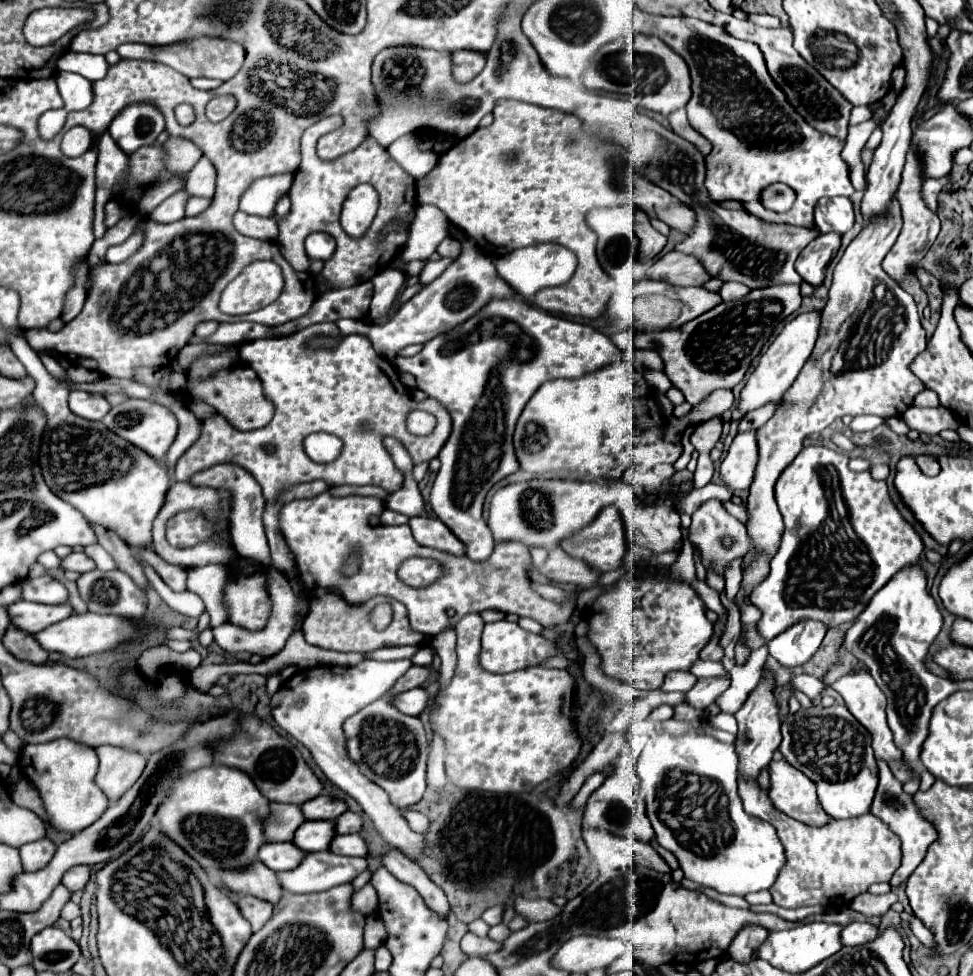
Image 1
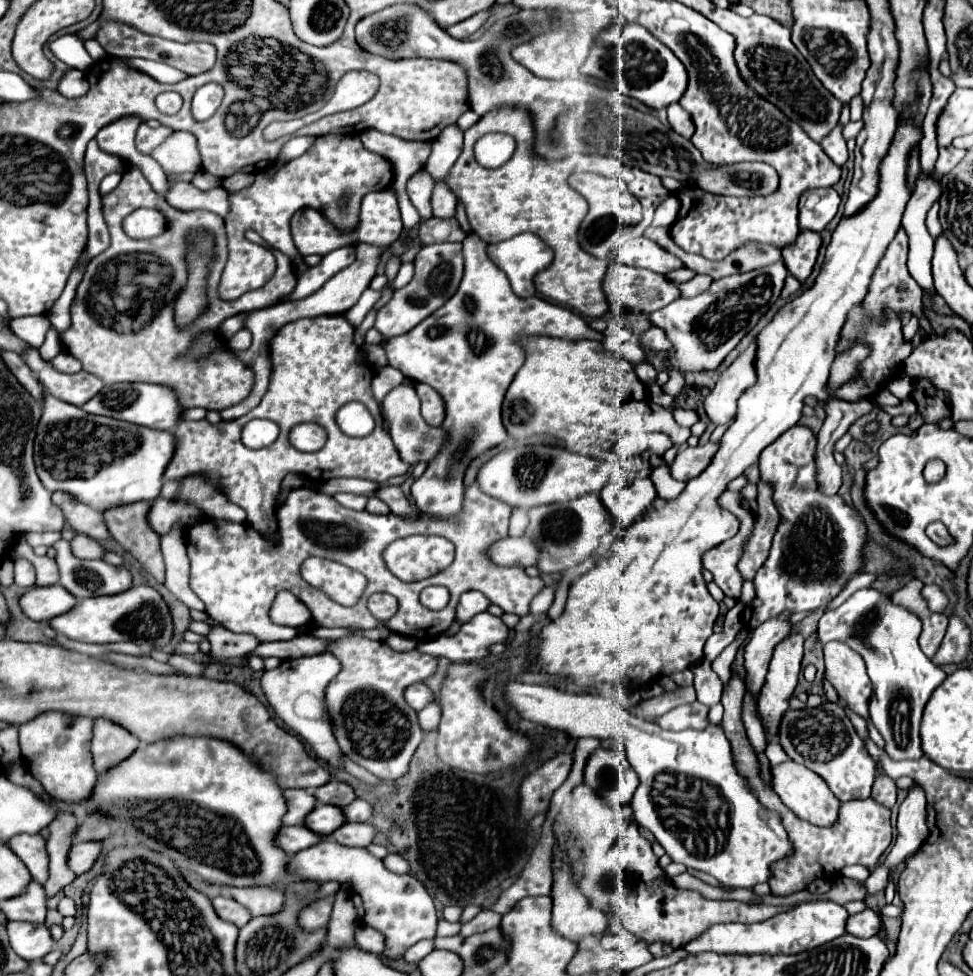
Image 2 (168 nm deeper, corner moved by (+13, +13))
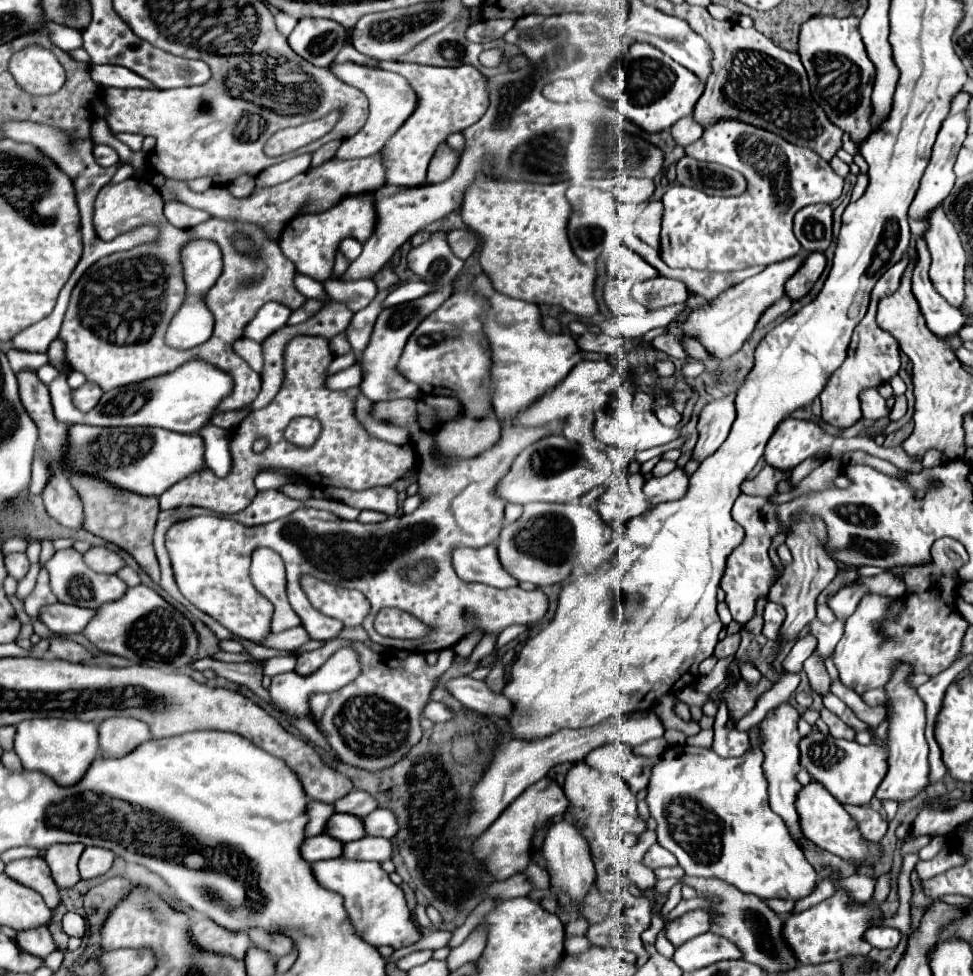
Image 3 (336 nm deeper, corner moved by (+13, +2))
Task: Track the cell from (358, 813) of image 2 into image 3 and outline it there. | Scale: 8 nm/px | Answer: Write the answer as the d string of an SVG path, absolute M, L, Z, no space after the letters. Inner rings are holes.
M377 808L373 814L367 814L363 818L365 832L369 836L383 836L383 838L393 838L397 834L397 820L391 810Z

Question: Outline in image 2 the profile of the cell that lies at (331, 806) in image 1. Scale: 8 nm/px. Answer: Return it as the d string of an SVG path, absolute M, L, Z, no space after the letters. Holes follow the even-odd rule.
M329 781L327 785L315 789L315 797L319 803L329 803L337 807L347 807L353 799L357 799L353 787L341 781Z

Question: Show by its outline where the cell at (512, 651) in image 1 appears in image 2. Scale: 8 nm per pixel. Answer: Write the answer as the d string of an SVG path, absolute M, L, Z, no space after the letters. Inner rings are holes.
M491 613L475 615L469 623L465 623L459 633L447 637L439 635L431 641L419 641L419 651L425 651L429 655L447 657L451 661L473 661L483 659L489 655L489 645L503 643L509 635L509 629L503 625L499 617L493 617Z

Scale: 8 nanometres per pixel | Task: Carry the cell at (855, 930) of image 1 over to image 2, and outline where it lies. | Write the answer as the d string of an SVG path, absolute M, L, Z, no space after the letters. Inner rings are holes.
M865 909L863 913L851 915L847 923L847 931L855 937L873 937L881 931L883 921L873 909Z

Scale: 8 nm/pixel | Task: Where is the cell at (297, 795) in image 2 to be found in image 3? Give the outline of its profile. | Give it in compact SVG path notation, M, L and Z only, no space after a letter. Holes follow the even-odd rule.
M309 800L307 802L307 814L309 814L309 822L305 826L305 836L317 836L325 830L325 824L335 814L335 810L331 804Z

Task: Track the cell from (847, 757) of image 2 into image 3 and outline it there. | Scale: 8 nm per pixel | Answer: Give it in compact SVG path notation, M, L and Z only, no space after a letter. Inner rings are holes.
M813 730L811 734L803 736L799 742L799 750L801 768L805 768L819 784L823 784L833 794L833 798L837 798L843 806L869 804L887 772L887 752L883 748L875 744L861 746L857 742L849 742L843 738L833 738L831 734L823 734L821 730Z

